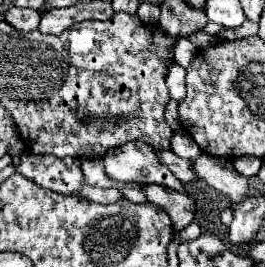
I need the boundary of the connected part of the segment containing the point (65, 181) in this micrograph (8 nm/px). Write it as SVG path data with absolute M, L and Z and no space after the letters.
M24 152L16 172L34 180L38 186L44 186L48 190L54 190L54 192L60 192L66 196L90 200L96 204L110 204L110 202L122 200L120 192L114 188L104 190L104 188L86 184L78 158L62 160L62 158L48 156L48 154L40 156L40 154Z

